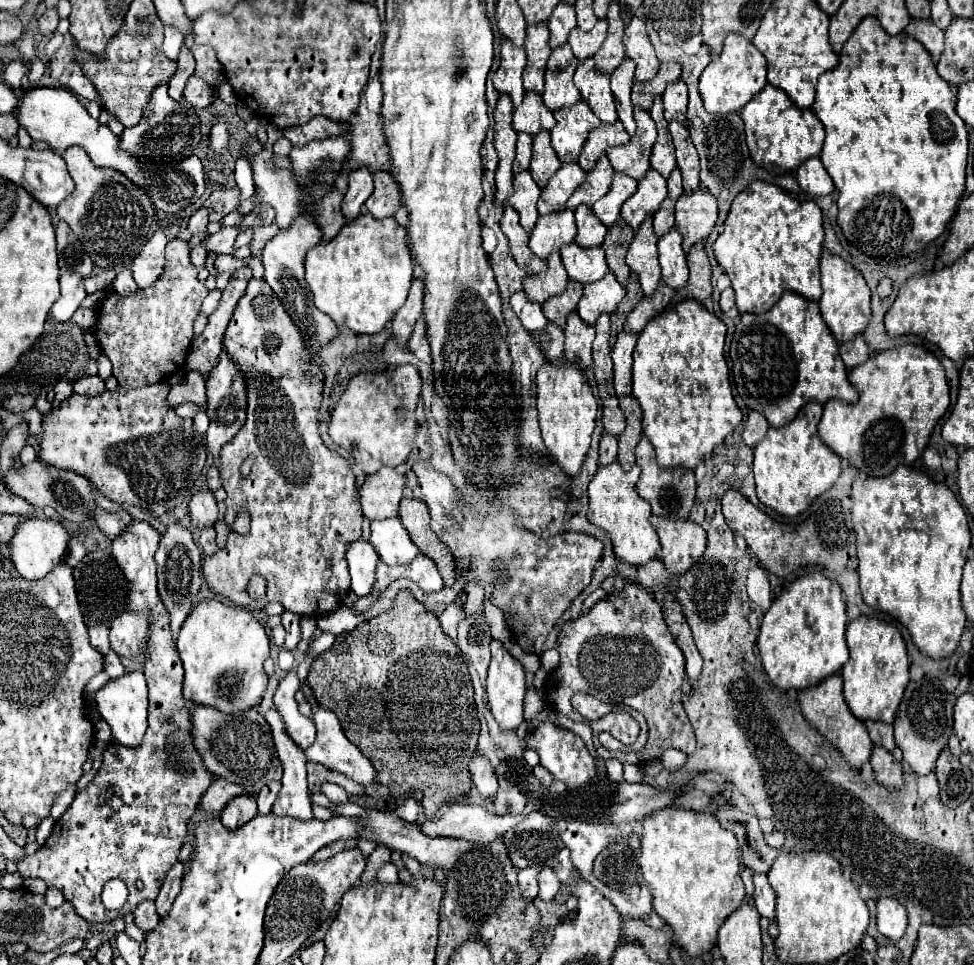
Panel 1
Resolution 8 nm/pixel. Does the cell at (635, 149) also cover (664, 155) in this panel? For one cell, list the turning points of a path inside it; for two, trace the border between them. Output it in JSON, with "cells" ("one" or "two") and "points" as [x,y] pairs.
{"cells":"two","points":[[649,111],[652,120],[654,120],[657,126],[657,140],[654,142],[651,151],[650,169]]}

